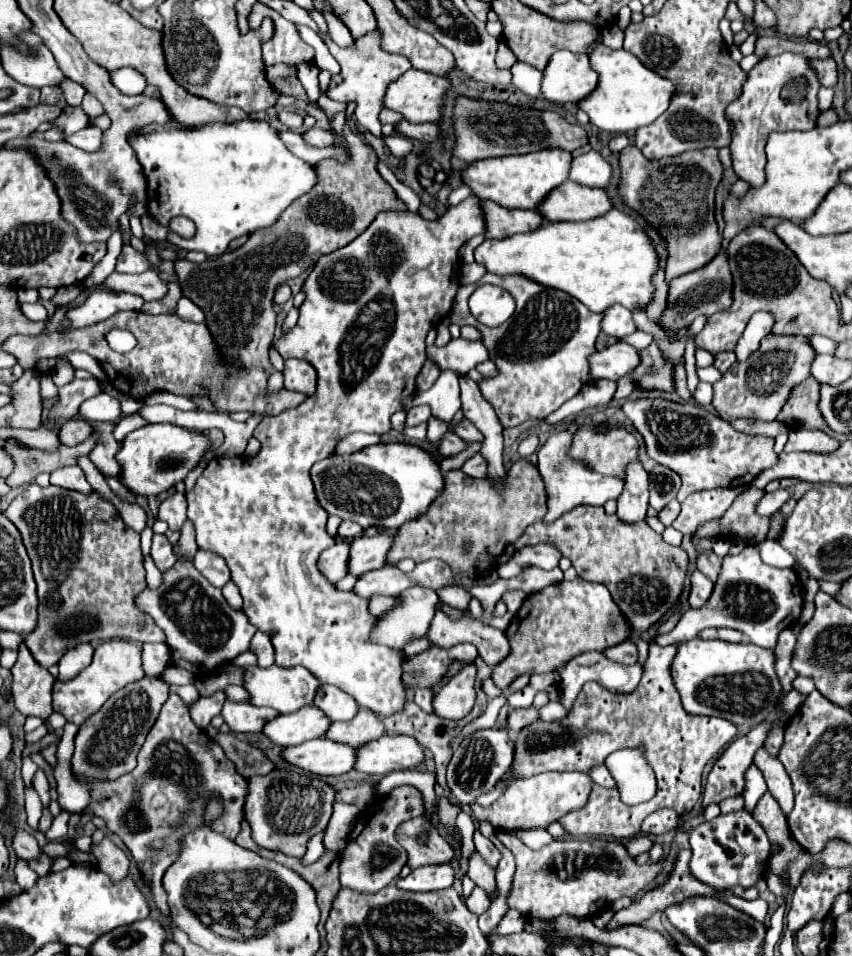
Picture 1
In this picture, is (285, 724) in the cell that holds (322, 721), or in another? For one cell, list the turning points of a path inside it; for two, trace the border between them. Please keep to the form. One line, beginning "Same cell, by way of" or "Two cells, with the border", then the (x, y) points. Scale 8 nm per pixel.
Same cell, by way of (303, 729)

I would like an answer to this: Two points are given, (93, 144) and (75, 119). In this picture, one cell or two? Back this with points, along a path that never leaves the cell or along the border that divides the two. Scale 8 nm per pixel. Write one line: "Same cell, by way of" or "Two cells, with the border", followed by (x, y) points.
Two cells, with the border (64, 133), (72, 134), (76, 131), (79, 131), (80, 129), (83, 129), (84, 127), (91, 126)

